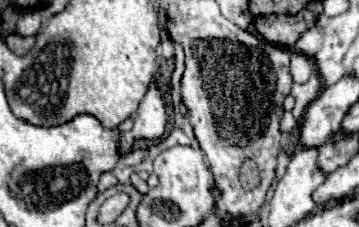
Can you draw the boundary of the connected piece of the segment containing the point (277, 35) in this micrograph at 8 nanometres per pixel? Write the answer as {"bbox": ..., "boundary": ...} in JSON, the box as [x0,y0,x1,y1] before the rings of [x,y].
{"bbox":[253,16,307,46],"boundary":[[[259,16],[253,20],[257,32],[269,40],[271,44],[283,44],[283,46],[293,46],[299,36],[307,30],[303,16]]]}

